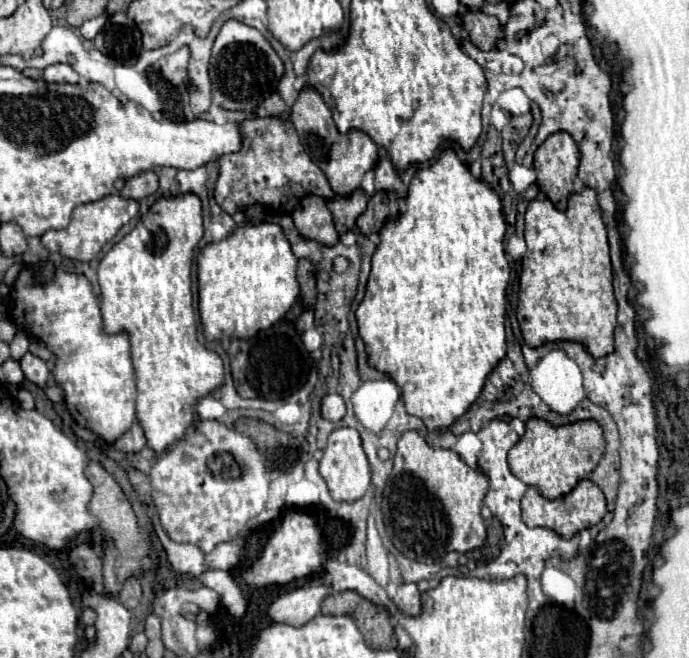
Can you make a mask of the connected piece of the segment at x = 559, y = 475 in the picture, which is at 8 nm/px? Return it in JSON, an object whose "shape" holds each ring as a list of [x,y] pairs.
{"shape":[[[530,418],[526,422],[526,434],[508,452],[508,466],[524,484],[534,486],[544,498],[554,500],[568,494],[580,480],[586,480],[602,456],[604,436],[594,420],[554,428],[540,418]]]}

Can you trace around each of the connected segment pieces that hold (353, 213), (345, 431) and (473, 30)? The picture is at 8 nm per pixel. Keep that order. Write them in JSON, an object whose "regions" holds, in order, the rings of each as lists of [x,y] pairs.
{"regions":[[[[362,190],[352,192],[348,198],[338,196],[328,202],[328,210],[332,210],[332,218],[338,234],[348,232],[356,224],[356,218],[364,212],[364,206],[366,206],[366,196]]],[[[338,428],[328,436],[328,446],[324,448],[324,456],[320,460],[318,468],[320,476],[324,478],[330,496],[338,502],[354,502],[364,496],[364,492],[370,486],[370,466],[368,458],[362,450],[362,440],[358,430],[354,428]]],[[[468,10],[460,20],[474,46],[478,46],[480,50],[492,50],[496,46],[502,30],[496,16],[488,16],[482,10]]]]}

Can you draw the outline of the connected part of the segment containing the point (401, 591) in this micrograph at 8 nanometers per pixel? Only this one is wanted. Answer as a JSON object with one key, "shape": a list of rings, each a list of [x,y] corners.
{"shape":[[[404,582],[400,584],[396,596],[394,596],[394,604],[408,616],[418,616],[420,614],[420,592],[416,588],[416,584],[412,582]]]}

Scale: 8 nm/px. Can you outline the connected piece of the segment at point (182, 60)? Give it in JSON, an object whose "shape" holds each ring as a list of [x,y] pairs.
{"shape":[[[182,46],[174,54],[168,54],[168,56],[160,58],[162,78],[176,88],[188,84],[188,62],[190,62],[188,46]]]}

